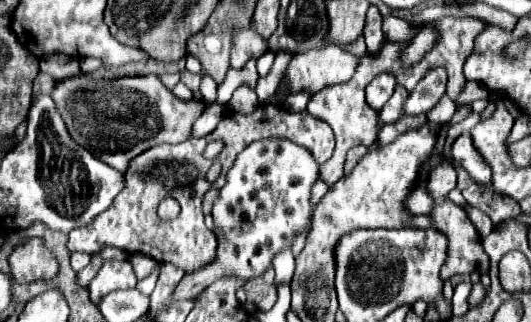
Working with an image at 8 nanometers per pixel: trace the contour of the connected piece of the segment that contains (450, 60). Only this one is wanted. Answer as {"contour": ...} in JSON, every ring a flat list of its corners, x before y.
{"contour":[[444,17,436,23,438,41,434,43,432,51,422,57,422,65,430,67,444,67,448,71,450,83,450,99,456,99,466,83,462,75,462,65,466,57,474,51,476,35,482,33,484,21,474,17]]}

